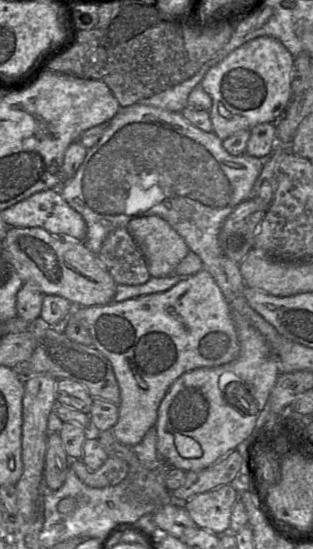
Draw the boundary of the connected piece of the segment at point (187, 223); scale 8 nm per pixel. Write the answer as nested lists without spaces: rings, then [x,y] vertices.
[[[136,103],[131,106],[123,108],[120,107],[120,110],[108,122],[107,128],[105,129],[96,145],[87,150],[86,156],[79,166],[78,170],[76,171],[75,175],[70,180],[64,182],[61,185],[60,194],[61,197],[68,203],[68,205],[75,211],[77,211],[86,222],[87,234],[86,238],[84,239],[84,244],[92,253],[96,255],[99,253],[101,245],[107,235],[116,228],[127,227],[130,220],[134,217],[157,215],[167,221],[169,225],[184,239],[188,248],[200,257],[203,263],[203,269],[207,270],[214,278],[215,282],[223,293],[230,307],[230,310],[240,313],[253,327],[255,327],[261,333],[261,335],[267,341],[272,354],[278,360],[279,347],[280,342],[282,342],[282,337],[271,324],[269,324],[260,314],[258,314],[249,306],[242,294],[235,294],[233,292],[231,285],[227,280],[227,275],[221,266],[221,256],[223,255],[223,252],[218,243],[218,234],[223,222],[238,204],[245,200],[248,200],[249,194],[255,184],[255,181],[262,171],[264,161],[265,159],[250,156],[246,153],[237,156],[229,154],[223,148],[222,140],[213,131],[205,132],[200,128],[192,125],[183,117],[181,112],[173,112],[153,106],[141,105]]]

